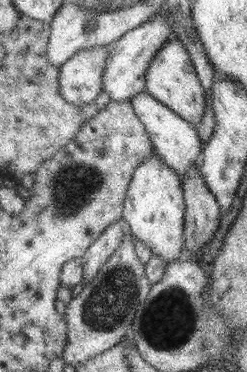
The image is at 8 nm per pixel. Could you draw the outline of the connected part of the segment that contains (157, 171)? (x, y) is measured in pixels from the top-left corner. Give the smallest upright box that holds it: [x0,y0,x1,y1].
[120,154,185,264]

